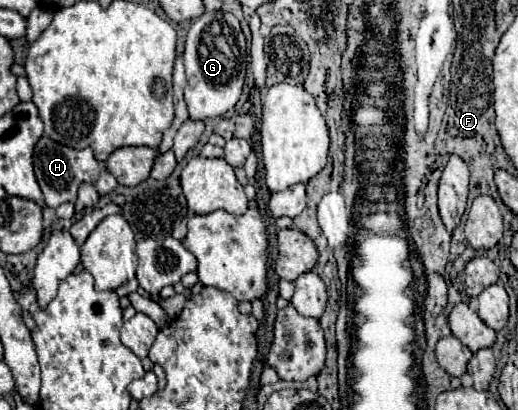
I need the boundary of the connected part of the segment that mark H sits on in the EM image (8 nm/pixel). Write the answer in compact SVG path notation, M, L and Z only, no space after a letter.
M43 135L37 141L37 147L35 147L35 175L37 175L37 181L39 181L39 187L43 191L47 207L55 209L61 203L75 203L79 185L81 183L95 183L99 179L101 171L103 171L103 167L93 157L91 147L77 151L77 149L67 147L67 145L51 141L47 135Z

